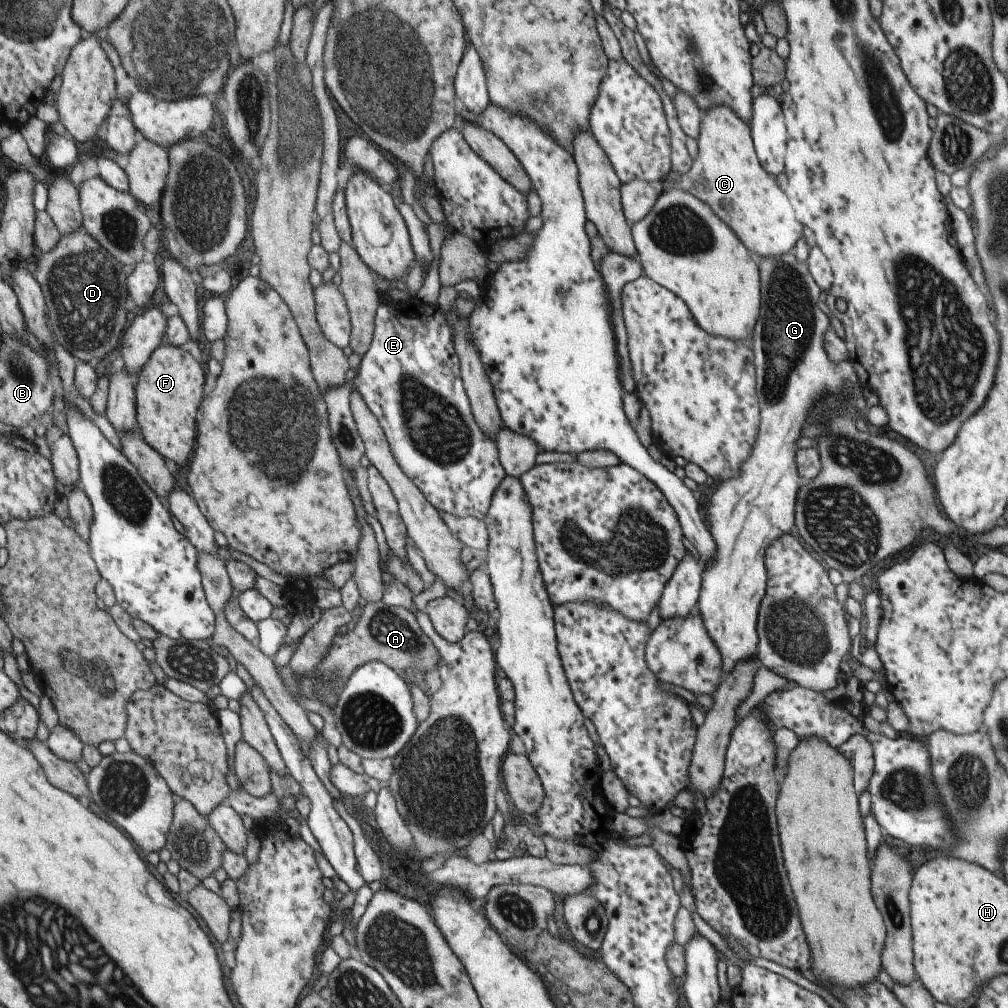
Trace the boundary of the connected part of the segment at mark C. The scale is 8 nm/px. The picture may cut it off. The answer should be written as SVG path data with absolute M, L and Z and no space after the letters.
M713 104L702 113L696 142L697 157L689 170L681 173L673 184L667 184L663 178L663 191L681 188L706 203L756 259L761 256L777 258L792 252L797 238L802 236L803 226L794 215L789 198L779 188L776 177L761 168L755 156L750 124L745 124L745 120L725 104Z

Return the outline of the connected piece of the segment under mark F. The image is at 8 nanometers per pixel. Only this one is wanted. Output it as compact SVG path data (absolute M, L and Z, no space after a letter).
M161 344L151 352L149 360L143 364L143 368L134 378L135 420L143 439L159 456L172 460L178 466L185 465L195 444L196 418L202 399L204 372L205 369L191 357L189 352L176 346Z

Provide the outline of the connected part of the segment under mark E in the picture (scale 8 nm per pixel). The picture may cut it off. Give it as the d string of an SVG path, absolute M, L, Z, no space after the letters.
M410 296L403 302L392 301L391 298L381 298L374 316L374 328L369 348L362 354L361 361L357 368L357 374L355 374L352 380L357 394L361 396L361 400L363 400L365 406L369 408L369 412L377 418L377 422L379 426L381 426L383 434L385 434L395 464L397 464L401 472L413 482L417 490L423 494L423 498L425 498L435 510L445 512L446 515L473 517L477 520L482 520L483 516L485 516L485 512L487 512L493 490L497 488L497 484L501 482L501 478L506 474L499 462L495 439L491 440L489 436L485 436L485 434L481 432L481 428L475 424L473 414L471 414L471 408L469 408L469 400L467 400L465 390L462 386L459 363L457 355L455 354L455 349L453 348L453 340L451 340L451 330L449 330L449 326L447 326L447 322L445 322L445 318L443 318L443 314L441 314L439 307L437 305L423 303L423 301L420 301L416 296Z

